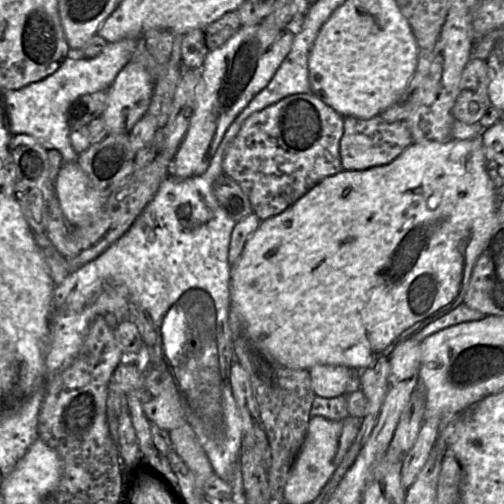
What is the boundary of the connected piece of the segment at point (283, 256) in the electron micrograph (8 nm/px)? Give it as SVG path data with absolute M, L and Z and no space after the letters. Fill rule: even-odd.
M449 138L444 142L425 141L411 143L399 156L390 163L371 167L365 170L342 170L337 174L325 177L308 192L306 192L297 201L291 204L280 214L261 221L255 232L246 241L242 253L237 262L231 266L230 278L230 309L235 312L244 321L248 333L252 340L262 349L269 352L281 365L290 369L309 370L317 364L343 365L351 369L363 370L372 366L377 360L383 357L389 357L393 350L402 342L412 337L422 328L448 313L463 302L463 297L467 291L469 280L474 265L485 248L496 223L496 212L499 205L499 197L496 194L496 187L488 176L485 166L485 155L479 139L455 139Z

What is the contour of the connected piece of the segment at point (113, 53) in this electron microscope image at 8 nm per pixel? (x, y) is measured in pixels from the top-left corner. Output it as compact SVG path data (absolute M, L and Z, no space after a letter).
M138 38L108 43L100 55L91 59L83 58L71 51L71 55L52 75L21 89L5 92L12 134L28 134L46 150L58 150L63 162L77 162L78 154L72 148L69 137L71 131L67 121L69 106L83 95L107 91L123 67L133 59L137 43Z

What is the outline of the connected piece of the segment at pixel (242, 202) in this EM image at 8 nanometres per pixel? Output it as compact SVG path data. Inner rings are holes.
M225 173L215 179L213 192L220 206L236 222L253 213L248 196L240 185Z

